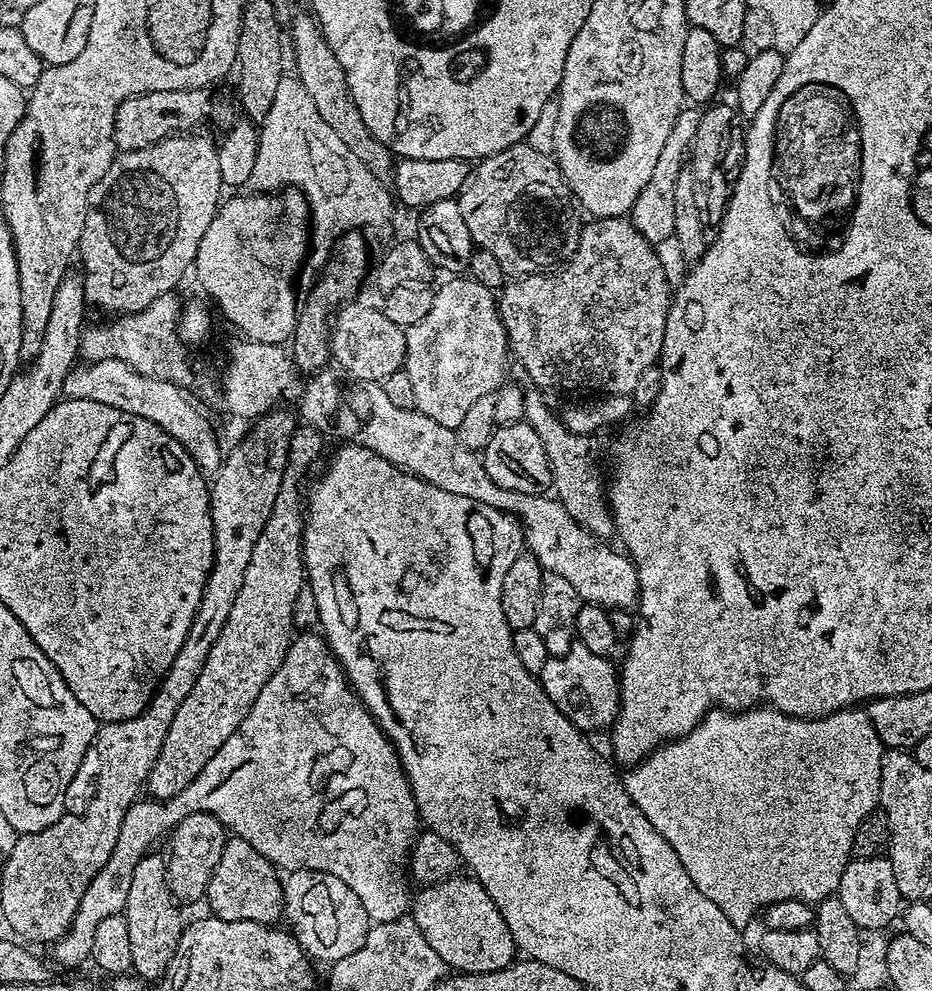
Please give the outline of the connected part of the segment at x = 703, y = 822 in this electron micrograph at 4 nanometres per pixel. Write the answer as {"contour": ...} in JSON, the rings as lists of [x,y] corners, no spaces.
{"contour":[[[757,706],[747,710],[713,710],[707,712],[698,727],[690,730],[681,740],[673,740],[651,752],[639,764],[629,767],[623,773],[624,789],[630,798],[650,818],[650,826],[674,846],[674,854],[678,854],[678,862],[686,866],[686,874],[690,874],[690,882],[730,918],[736,928],[747,929],[752,919],[757,919],[758,913],[769,904],[783,900],[807,900],[819,902],[828,896],[837,895],[842,882],[842,870],[846,870],[848,861],[853,859],[852,843],[858,826],[870,813],[877,811],[880,802],[880,771],[885,747],[881,744],[876,731],[860,710],[845,710],[832,712],[831,715],[814,720],[800,720],[796,716],[787,716],[785,712],[777,712],[775,708]]]}

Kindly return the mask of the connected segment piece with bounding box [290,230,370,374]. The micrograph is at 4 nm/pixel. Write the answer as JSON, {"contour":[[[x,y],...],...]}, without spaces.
{"contour":[[[357,230],[346,232],[336,242],[332,249],[328,263],[319,273],[320,281],[312,288],[308,297],[303,297],[296,314],[296,329],[290,337],[290,355],[293,364],[304,374],[315,374],[322,368],[329,367],[332,360],[332,341],[330,339],[330,325],[337,312],[345,304],[353,303],[364,284],[364,275],[369,275],[368,244],[364,241],[365,233]]]}

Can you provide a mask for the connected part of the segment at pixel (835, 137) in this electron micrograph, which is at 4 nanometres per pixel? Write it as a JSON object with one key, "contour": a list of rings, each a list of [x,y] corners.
{"contour":[[[804,80],[804,84],[796,84],[780,104],[776,104],[776,112],[772,112],[772,165],[768,179],[770,206],[780,208],[780,230],[790,236],[806,236],[804,244],[808,250],[808,260],[825,261],[834,257],[834,236],[836,230],[848,218],[850,196],[854,172],[858,170],[858,152],[860,152],[860,134],[854,134],[852,128],[852,110],[844,96],[836,94],[836,84],[828,80]]]}

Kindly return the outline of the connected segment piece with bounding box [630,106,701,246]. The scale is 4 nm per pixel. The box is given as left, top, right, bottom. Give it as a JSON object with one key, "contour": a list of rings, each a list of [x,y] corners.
{"contour":[[[696,106],[681,108],[670,134],[666,134],[666,142],[658,154],[658,162],[642,186],[642,194],[634,202],[630,219],[632,225],[654,246],[665,242],[674,234],[674,186],[678,186],[678,174],[686,166],[686,155],[689,153],[692,139],[696,137],[698,122],[700,121],[701,109]]]}

